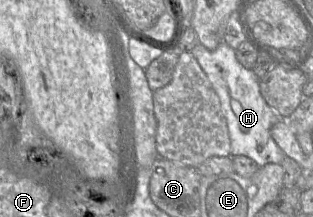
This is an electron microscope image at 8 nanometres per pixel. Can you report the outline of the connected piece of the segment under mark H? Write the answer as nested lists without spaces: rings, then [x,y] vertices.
[[[222,41],[214,50],[202,44],[190,51],[208,77],[219,97],[230,139],[230,157],[243,155],[252,159],[258,167],[269,163],[281,164],[284,153],[270,134],[271,127],[281,117],[268,105],[259,87],[259,78],[251,69],[243,67],[236,58],[235,49]]]

